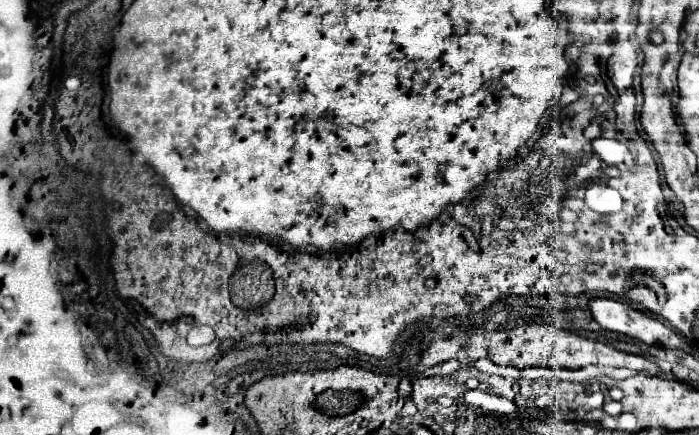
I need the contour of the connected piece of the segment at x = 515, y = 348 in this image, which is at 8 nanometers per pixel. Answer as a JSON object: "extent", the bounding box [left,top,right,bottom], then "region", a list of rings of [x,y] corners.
{"extent":[486,323,660,375],"region":[[[530,323],[530,325],[522,325],[522,327],[512,327],[508,331],[500,331],[496,335],[496,339],[492,339],[492,345],[488,347],[486,357],[498,365],[514,365],[518,369],[524,369],[524,367],[562,367],[562,365],[568,369],[580,369],[580,367],[590,365],[590,363],[600,363],[600,365],[610,365],[610,367],[628,367],[634,371],[648,371],[648,375],[660,375],[660,369],[652,361],[648,361],[640,355],[624,353],[624,351],[618,351],[610,345],[584,339],[576,333],[556,329],[550,323],[542,323],[542,325]]]}

